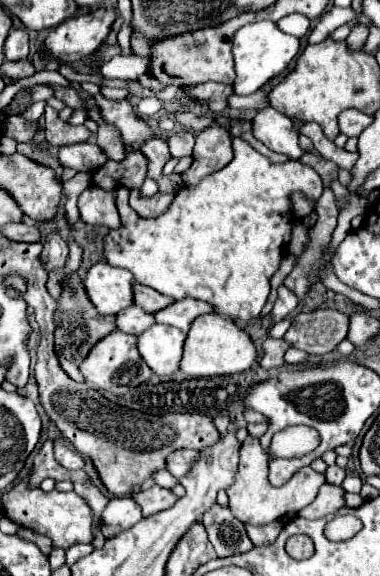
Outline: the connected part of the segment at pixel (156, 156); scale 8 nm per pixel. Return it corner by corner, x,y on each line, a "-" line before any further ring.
153,138
147,140
139,146
139,152
145,154
147,158
147,176
153,180
159,180
159,176
163,176
163,164
171,158
167,144
161,138

